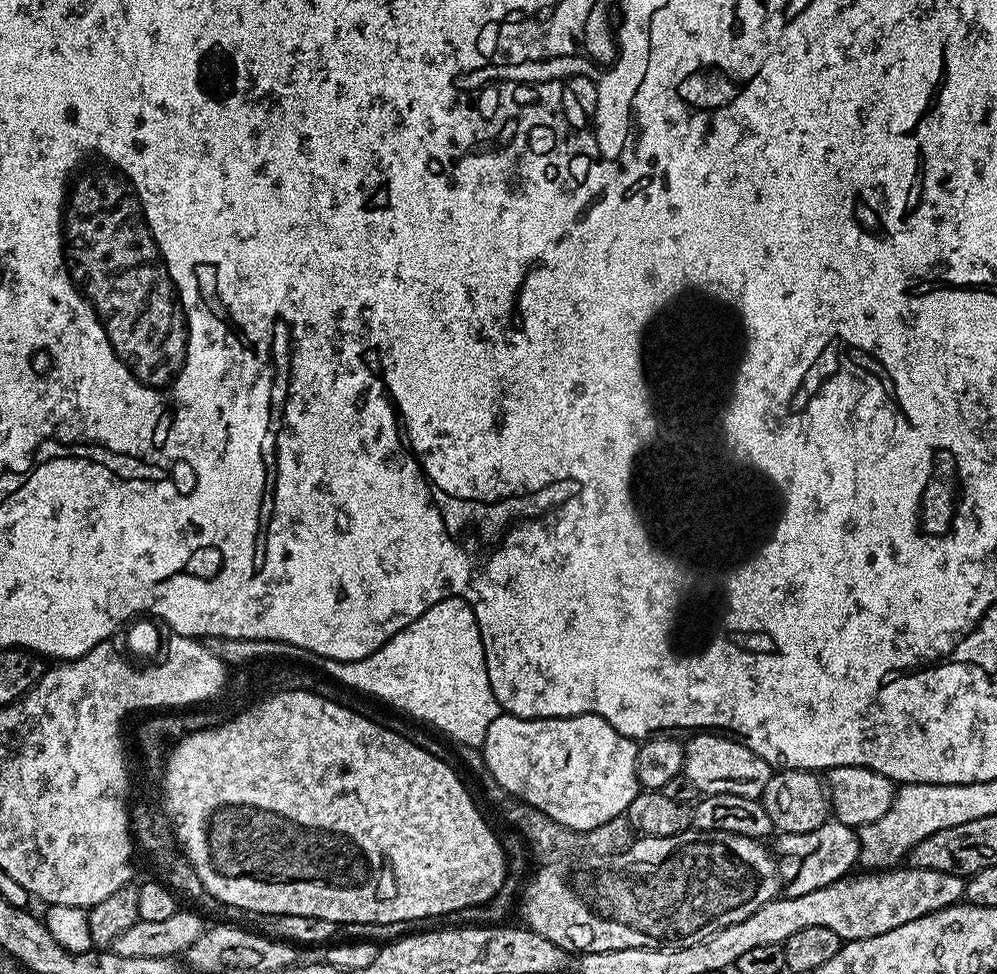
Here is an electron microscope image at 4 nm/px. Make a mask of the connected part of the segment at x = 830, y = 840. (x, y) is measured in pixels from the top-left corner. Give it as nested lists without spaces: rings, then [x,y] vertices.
[[[834,818],[829,819],[827,824],[823,824],[822,826],[818,826],[818,830],[810,830],[806,834],[786,834],[785,832],[779,833],[775,837],[776,840],[776,848],[774,844],[774,852],[778,857],[778,863],[782,869],[783,875],[786,877],[786,892],[787,895],[797,896],[798,894],[810,894],[810,890],[818,890],[821,886],[822,882],[828,882],[833,880],[842,880],[845,876],[849,875],[853,871],[852,867],[857,867],[860,864],[860,833],[857,829],[851,828],[850,826],[846,826],[842,822],[838,822]]]

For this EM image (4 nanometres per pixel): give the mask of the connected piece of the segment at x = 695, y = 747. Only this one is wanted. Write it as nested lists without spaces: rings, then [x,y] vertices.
[[[696,734],[689,740],[692,741],[684,744],[682,774],[694,782],[697,793],[709,796],[738,794],[742,798],[758,798],[766,790],[766,782],[770,782],[774,769],[745,744],[731,740],[726,734]]]

